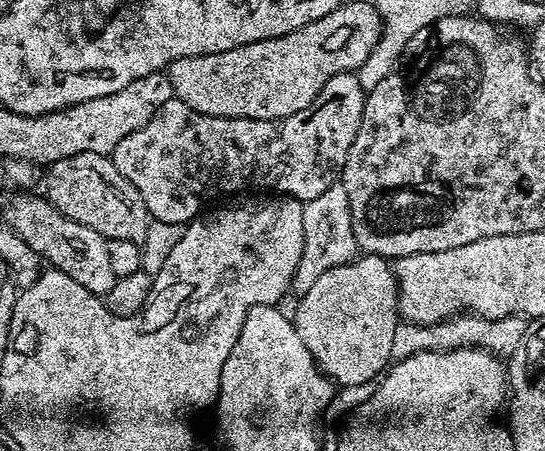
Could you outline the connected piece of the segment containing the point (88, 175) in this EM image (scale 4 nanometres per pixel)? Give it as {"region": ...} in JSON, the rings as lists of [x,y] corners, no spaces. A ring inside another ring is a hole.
{"region":[[[82,153],[69,155],[69,159],[54,161],[46,166],[47,190],[45,196],[61,215],[73,219],[84,227],[93,227],[108,241],[125,239],[143,243],[147,237],[147,221],[149,214],[145,207],[145,199],[141,199],[141,191],[117,171],[110,156],[102,153]]]}

